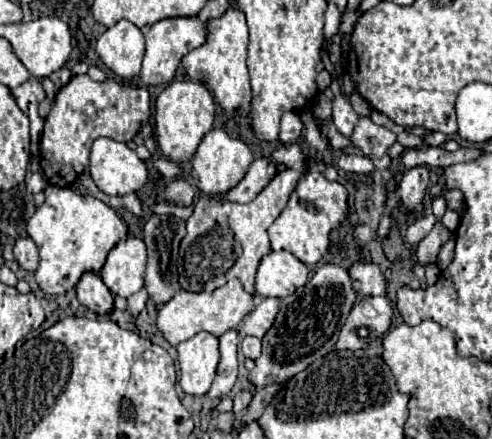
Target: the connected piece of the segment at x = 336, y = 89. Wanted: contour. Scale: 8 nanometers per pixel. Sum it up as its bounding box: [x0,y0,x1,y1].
[330,80,358,136]

